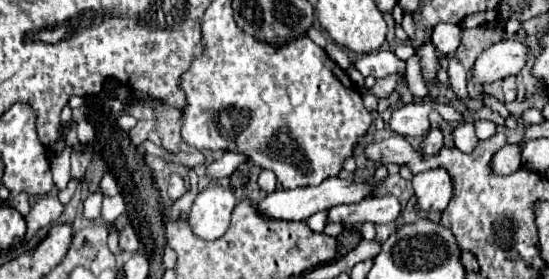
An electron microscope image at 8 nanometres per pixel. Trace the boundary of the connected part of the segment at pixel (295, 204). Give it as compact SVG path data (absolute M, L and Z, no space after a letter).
M330 177L326 181L322 181L316 187L298 187L298 189L276 189L274 193L266 195L264 199L260 199L254 207L256 211L266 217L266 219L276 219L276 221L308 221L310 215L318 213L318 211L328 211L334 205L342 205L342 203L358 203L364 197L370 195L370 187L366 183L354 183L354 181L346 181L340 177Z

